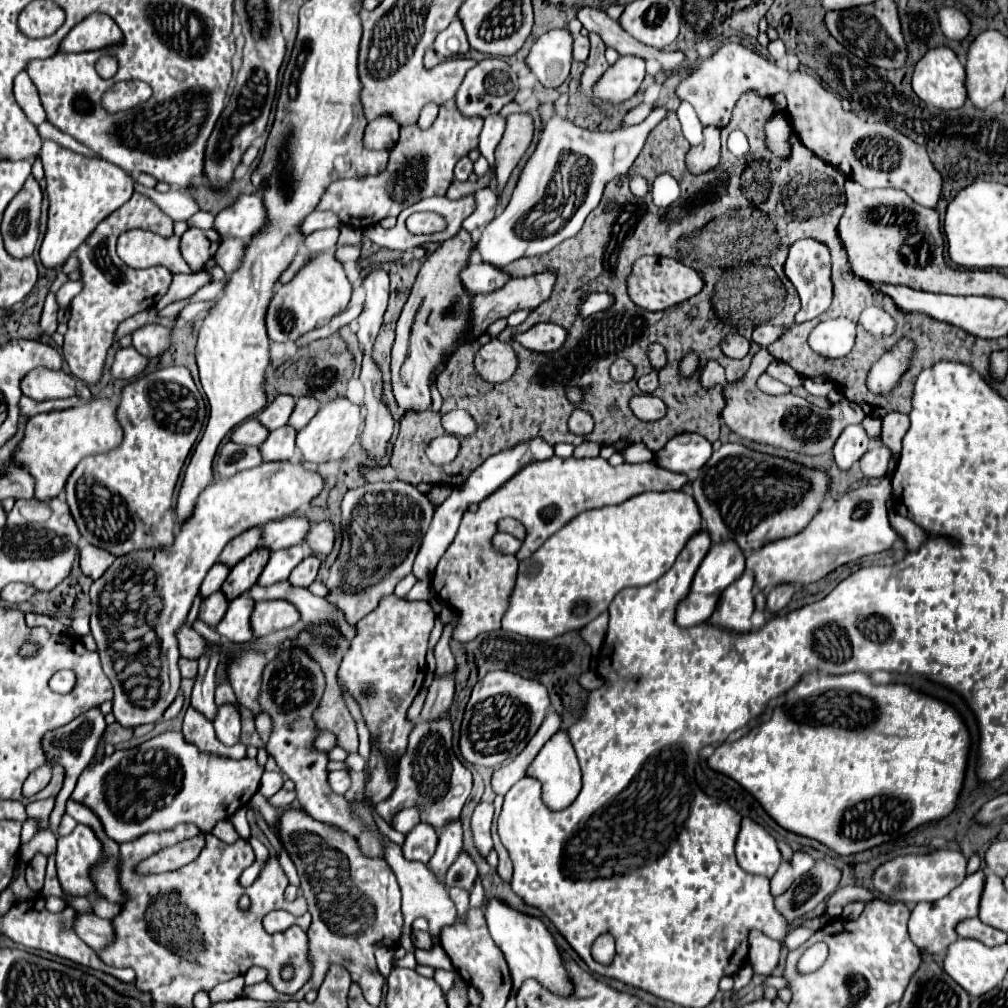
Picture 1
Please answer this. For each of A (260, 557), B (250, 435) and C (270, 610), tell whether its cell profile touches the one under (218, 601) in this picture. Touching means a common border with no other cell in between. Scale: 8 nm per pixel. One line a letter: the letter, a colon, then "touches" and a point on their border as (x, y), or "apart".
A: touches (225, 595)
B: apart
C: apart

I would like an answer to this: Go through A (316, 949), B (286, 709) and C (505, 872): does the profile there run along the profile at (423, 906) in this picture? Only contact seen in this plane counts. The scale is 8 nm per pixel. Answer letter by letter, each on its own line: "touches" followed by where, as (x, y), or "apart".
A: touches (399, 892)
B: touches (350, 812)
C: apart

